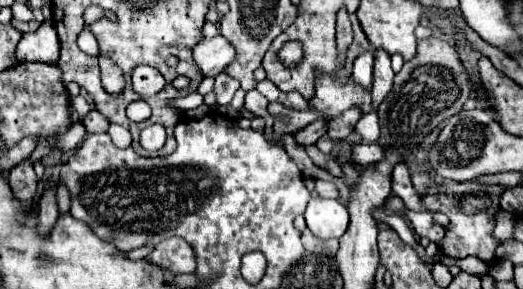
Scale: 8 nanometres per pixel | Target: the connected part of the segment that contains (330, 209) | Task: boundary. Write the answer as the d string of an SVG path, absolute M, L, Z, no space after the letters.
M312 197L304 217L308 229L318 239L338 239L348 227L348 211L340 199Z

